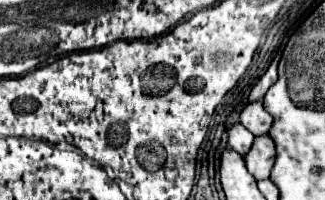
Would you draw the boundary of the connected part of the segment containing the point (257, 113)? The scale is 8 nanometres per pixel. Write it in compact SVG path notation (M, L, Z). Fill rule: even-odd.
M250 102L242 114L240 114L240 122L254 134L254 136L260 136L260 134L268 134L274 118L264 110L262 102Z

